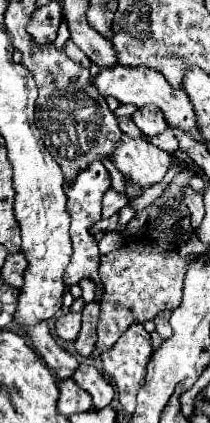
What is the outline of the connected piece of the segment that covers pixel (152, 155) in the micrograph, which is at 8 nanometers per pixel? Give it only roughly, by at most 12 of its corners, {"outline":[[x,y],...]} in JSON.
{"outline":[[125,134],[111,160],[147,188],[165,178],[173,154]]}

